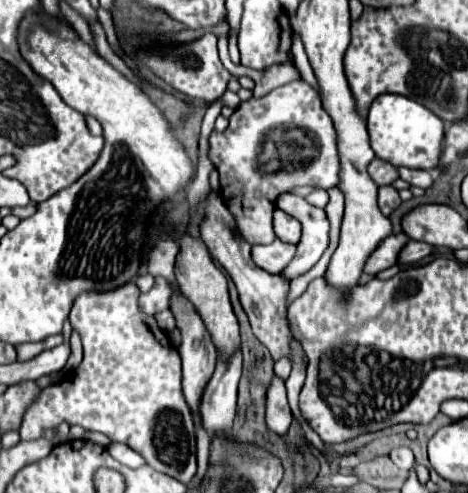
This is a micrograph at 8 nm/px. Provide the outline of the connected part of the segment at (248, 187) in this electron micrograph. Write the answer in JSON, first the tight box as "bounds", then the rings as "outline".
{"bounds":[210,81,340,243],"outline":[[[292,81],[282,85],[262,99],[248,99],[234,109],[228,129],[220,135],[210,135],[210,159],[220,173],[220,187],[230,211],[238,217],[238,231],[250,239],[250,243],[270,243],[276,235],[272,231],[272,213],[276,199],[288,193],[292,187],[310,185],[330,189],[340,181],[340,159],[338,159],[338,137],[330,115],[326,115],[320,97],[306,81]]]}

